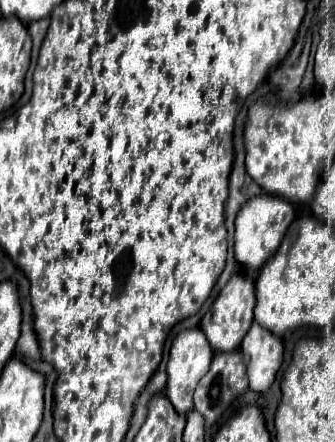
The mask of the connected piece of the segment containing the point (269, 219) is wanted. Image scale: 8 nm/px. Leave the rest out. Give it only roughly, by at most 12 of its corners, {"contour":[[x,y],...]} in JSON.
{"contour":[[259,194],[235,218],[235,258],[249,274],[275,254],[295,208]]}

